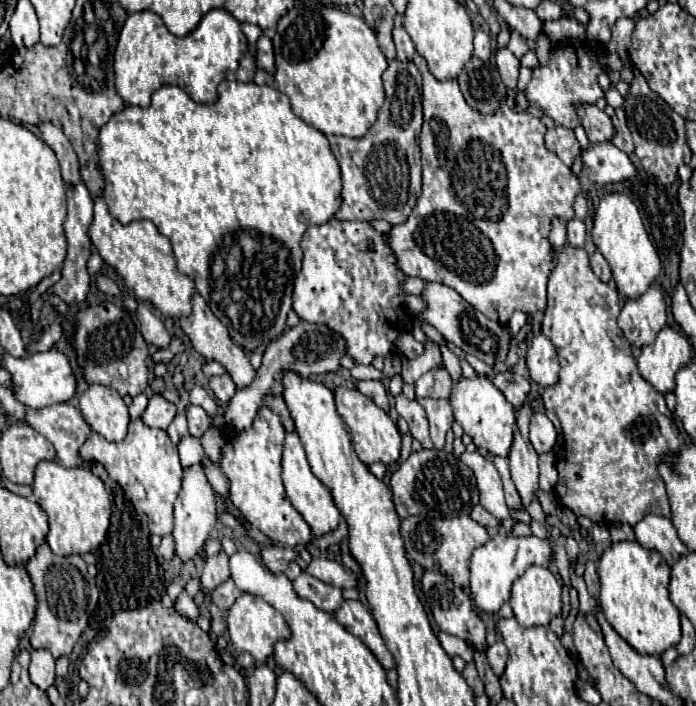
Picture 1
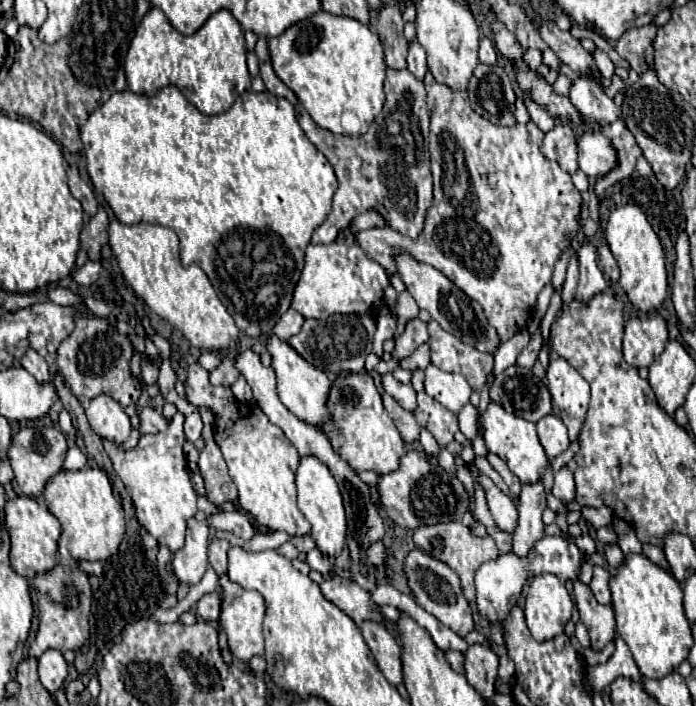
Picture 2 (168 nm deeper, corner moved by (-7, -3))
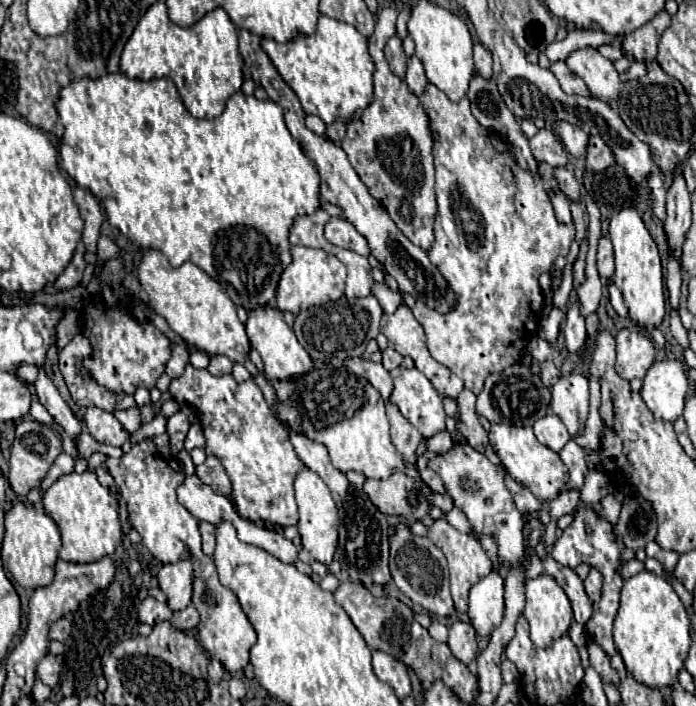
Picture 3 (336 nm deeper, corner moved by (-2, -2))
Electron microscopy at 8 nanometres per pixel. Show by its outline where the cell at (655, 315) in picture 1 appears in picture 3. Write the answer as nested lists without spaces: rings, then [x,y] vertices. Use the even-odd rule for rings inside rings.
[[[623,328],[617,334],[617,362],[615,370],[621,378],[643,380],[655,360],[653,342],[637,328]]]

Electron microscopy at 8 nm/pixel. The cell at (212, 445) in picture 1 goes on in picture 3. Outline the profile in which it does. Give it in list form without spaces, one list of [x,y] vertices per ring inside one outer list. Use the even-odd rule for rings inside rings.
[[[193,422],[191,428],[189,428],[189,434],[185,438],[185,450],[193,450],[193,448],[203,448],[205,446],[205,436],[203,436],[203,430],[201,430],[201,424],[199,422]]]

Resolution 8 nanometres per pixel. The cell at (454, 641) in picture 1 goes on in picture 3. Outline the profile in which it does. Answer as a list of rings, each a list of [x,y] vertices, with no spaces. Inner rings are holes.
[[[433,620],[429,626],[429,634],[437,642],[447,642],[449,635],[447,626],[436,620]]]

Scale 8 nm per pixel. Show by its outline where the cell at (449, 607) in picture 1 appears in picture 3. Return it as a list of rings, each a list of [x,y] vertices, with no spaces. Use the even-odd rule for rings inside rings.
[[[399,522],[395,534],[391,536],[391,558],[389,558],[391,576],[397,588],[419,608],[439,618],[447,618],[455,612],[451,592],[449,592],[449,568],[443,552],[427,538],[415,536],[407,524]]]

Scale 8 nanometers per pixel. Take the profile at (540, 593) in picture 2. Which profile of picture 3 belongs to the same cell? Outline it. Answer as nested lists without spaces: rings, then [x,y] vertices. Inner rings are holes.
[[[547,574],[527,580],[525,616],[531,624],[531,640],[537,648],[547,648],[553,640],[567,634],[573,622],[573,610],[563,588]]]

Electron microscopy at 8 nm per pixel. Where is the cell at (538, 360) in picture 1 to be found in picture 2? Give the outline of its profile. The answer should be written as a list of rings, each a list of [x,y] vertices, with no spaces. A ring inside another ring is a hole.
[[[560,357],[550,361],[546,379],[548,379],[552,401],[560,411],[560,419],[568,427],[570,441],[574,443],[578,439],[580,427],[586,417],[586,409],[590,401],[590,387],[580,377],[580,373]]]

